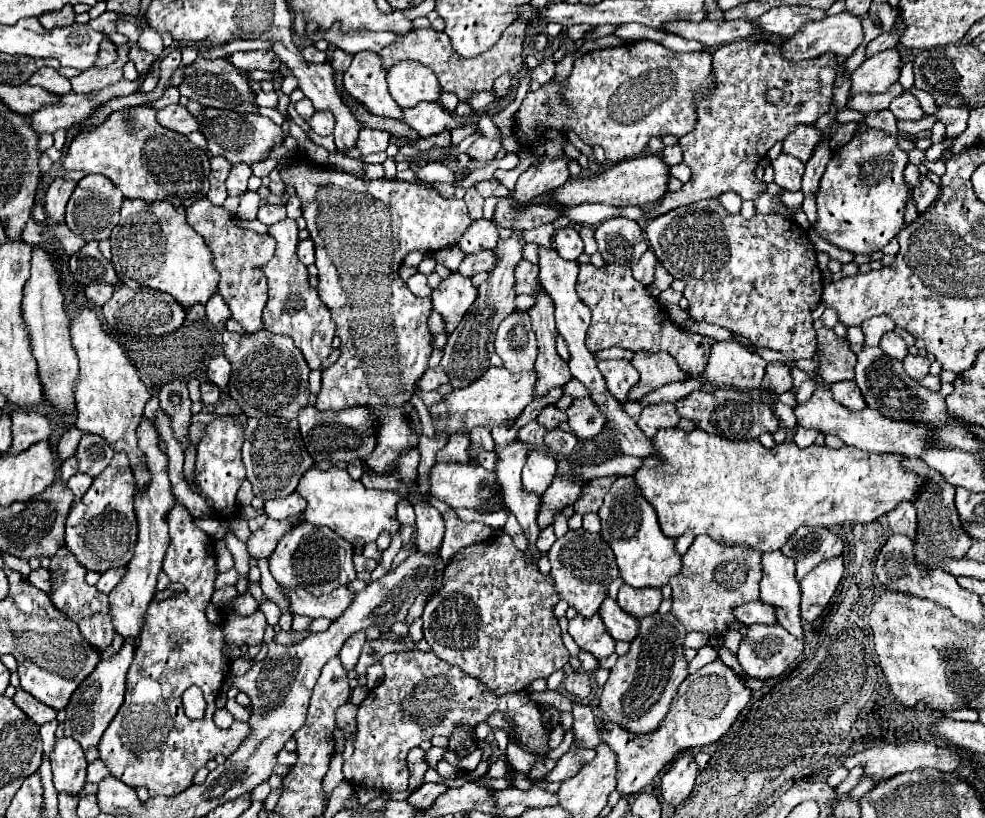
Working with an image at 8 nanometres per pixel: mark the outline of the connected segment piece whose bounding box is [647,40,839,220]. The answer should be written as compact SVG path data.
M737 40L737 42L733 42L733 44L721 46L721 48L713 54L713 78L717 80L717 82L715 82L715 90L713 90L713 94L711 94L709 98L701 98L701 102L697 102L697 126L695 126L695 130L693 130L691 134L685 134L685 136L679 138L679 146L681 146L681 150L683 150L683 162L685 162L685 164L691 168L691 172L693 172L693 174L691 174L691 180L689 180L687 184L683 184L681 190L665 194L665 196L659 200L659 204L653 206L653 208L647 212L647 220L653 220L653 218L657 218L657 216L661 216L661 214L665 214L665 212L669 212L669 210L679 208L679 206L689 206L689 204L699 202L699 200L717 198L717 196L723 194L723 192L737 192L743 200L757 200L757 198L761 196L761 192L767 190L767 184L765 184L765 182L759 182L759 180L755 178L755 174L753 174L753 170L757 168L759 160L763 160L763 158L767 156L767 150L769 150L775 142L783 140L789 132L793 132L793 126L797 126L797 124L807 124L807 126L809 126L809 124L813 124L817 118L821 118L823 114L829 112L831 98L833 98L833 80L835 80L837 68L839 68L839 64L837 64L837 58L835 58L833 54L823 54L823 56L817 56L817 58L811 58L811 60L801 60L801 62L787 62L785 58L781 58L781 50L779 50L775 44L769 44L769 42Z

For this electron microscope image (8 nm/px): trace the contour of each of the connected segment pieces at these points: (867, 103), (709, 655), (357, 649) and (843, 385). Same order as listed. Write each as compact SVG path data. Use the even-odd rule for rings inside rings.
M893 84L887 92L881 92L881 94L871 94L871 92L861 92L861 94L855 94L851 100L849 100L849 108L851 110L857 110L861 114L869 114L869 112L881 112L881 110L887 110L889 108L889 102L893 102L893 98L899 98L903 94L903 88L901 84Z
M705 644L703 648L699 648L697 650L697 656L689 662L689 672L697 672L697 668L703 668L705 664L709 664L709 662L713 662L717 658L717 650L711 646L711 644Z
M361 630L361 632L353 634L353 638L349 638L349 642L345 642L345 646L341 648L339 658L341 658L341 664L345 666L347 672L355 668L357 658L359 658L359 654L361 654L361 648L363 648L365 640L367 640L367 638L365 638L365 632Z
M851 380L851 382L837 382L831 386L831 392L833 392L833 398L843 404L845 408L849 410L863 410L865 408L865 400L857 388L857 384Z

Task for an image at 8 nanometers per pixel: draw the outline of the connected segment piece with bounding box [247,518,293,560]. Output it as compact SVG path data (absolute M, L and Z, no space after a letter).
M267 520L263 528L259 528L257 532L253 532L247 540L247 550L249 550L249 556L255 558L255 560L261 560L261 558L269 558L271 552L275 550L277 546L277 540L289 530L293 528L293 524L289 522L279 522L279 520Z

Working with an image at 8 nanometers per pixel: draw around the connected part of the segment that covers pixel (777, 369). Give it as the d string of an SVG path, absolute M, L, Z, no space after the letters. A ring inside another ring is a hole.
M781 362L767 364L767 372L765 372L765 378L763 378L763 384L761 386L769 386L777 394L783 394L785 390L791 388L791 378L785 372L791 372L791 370L785 364L781 364Z

